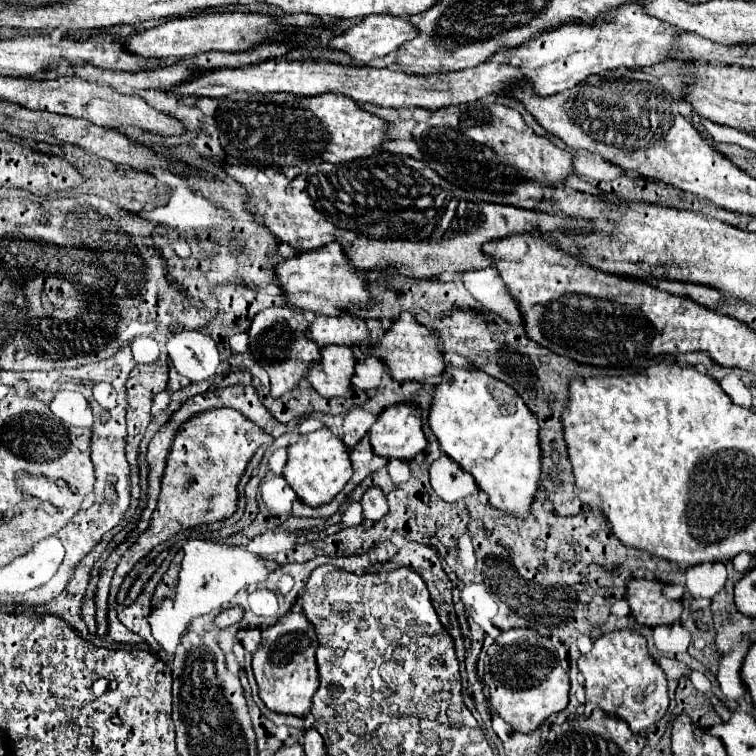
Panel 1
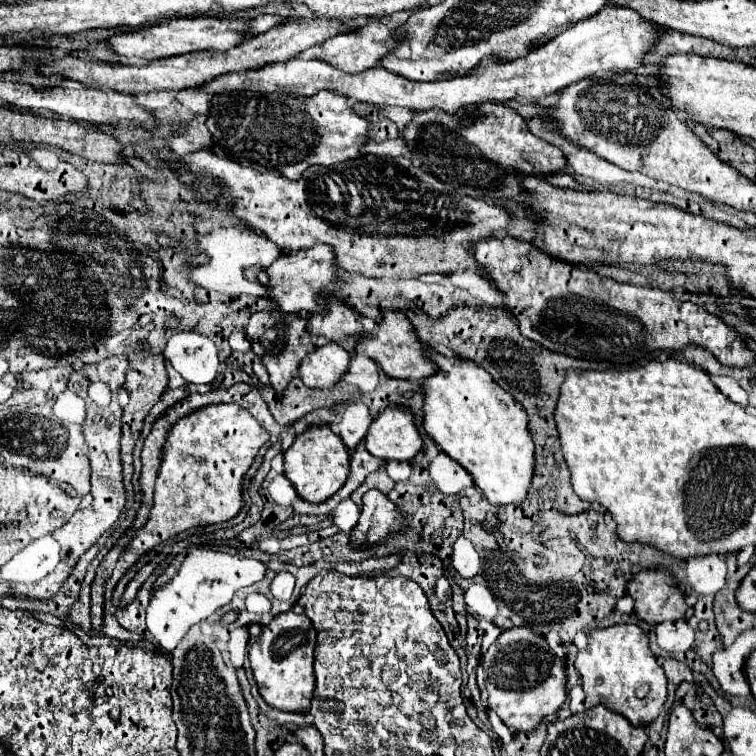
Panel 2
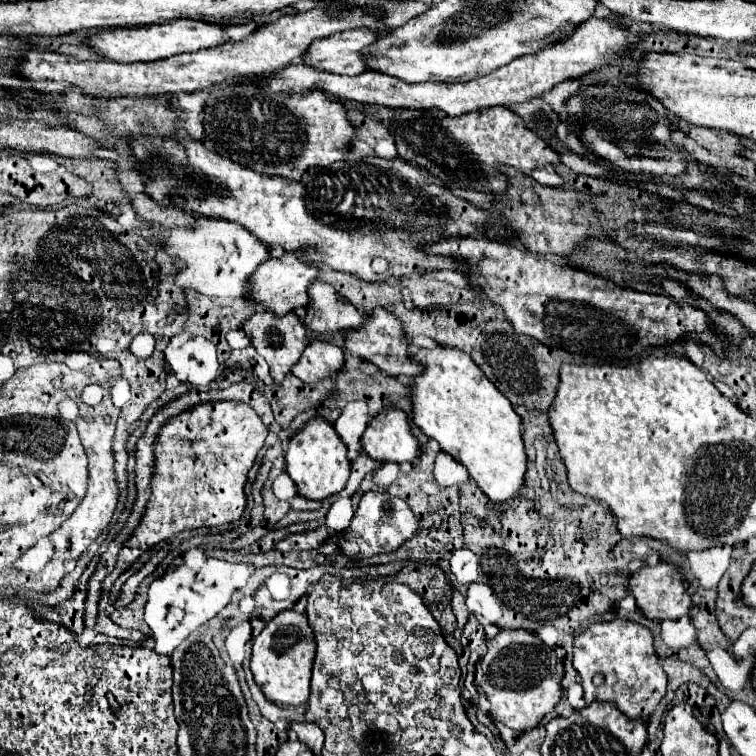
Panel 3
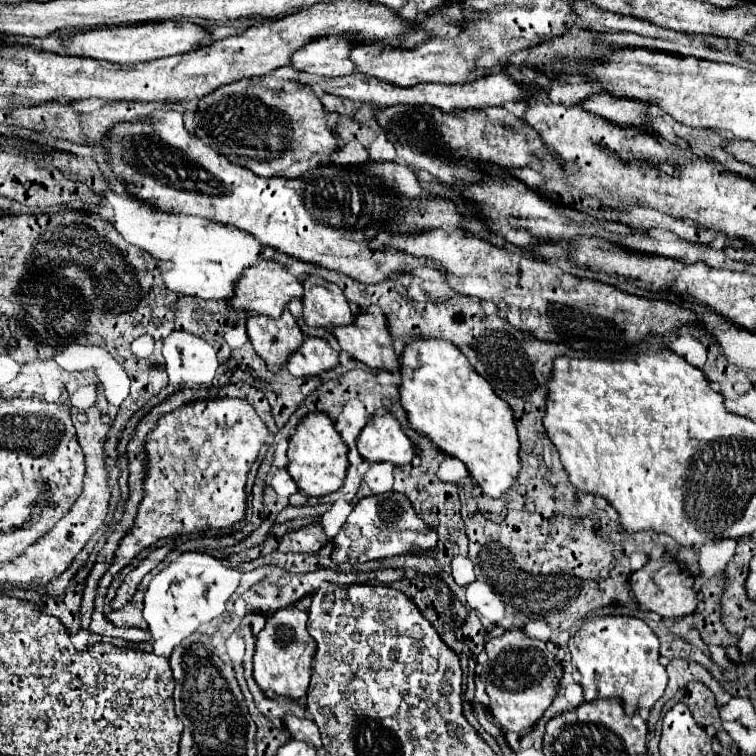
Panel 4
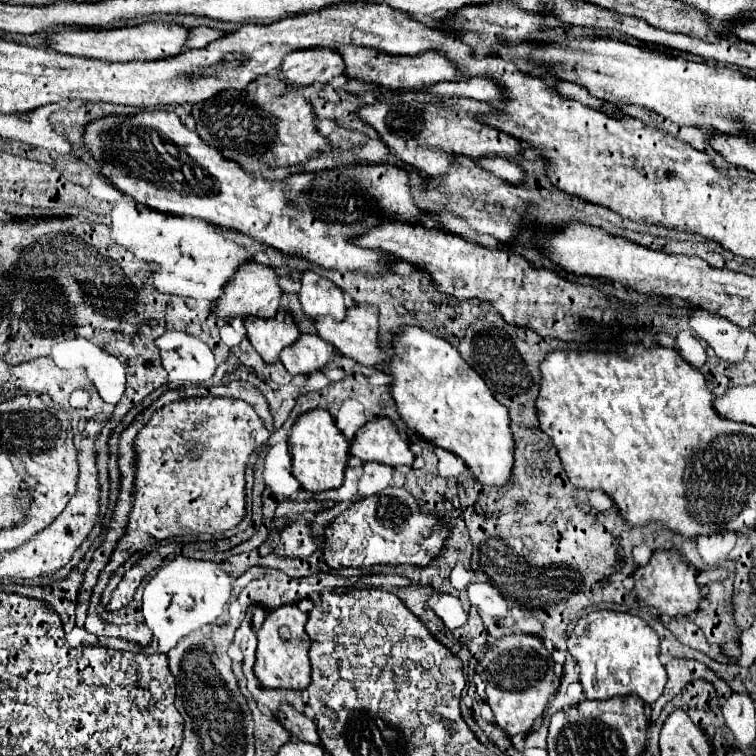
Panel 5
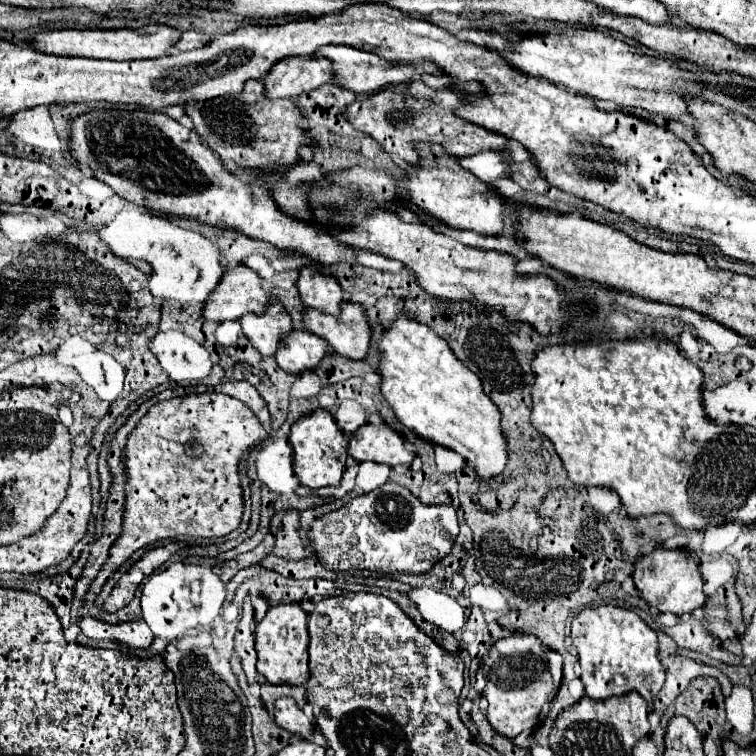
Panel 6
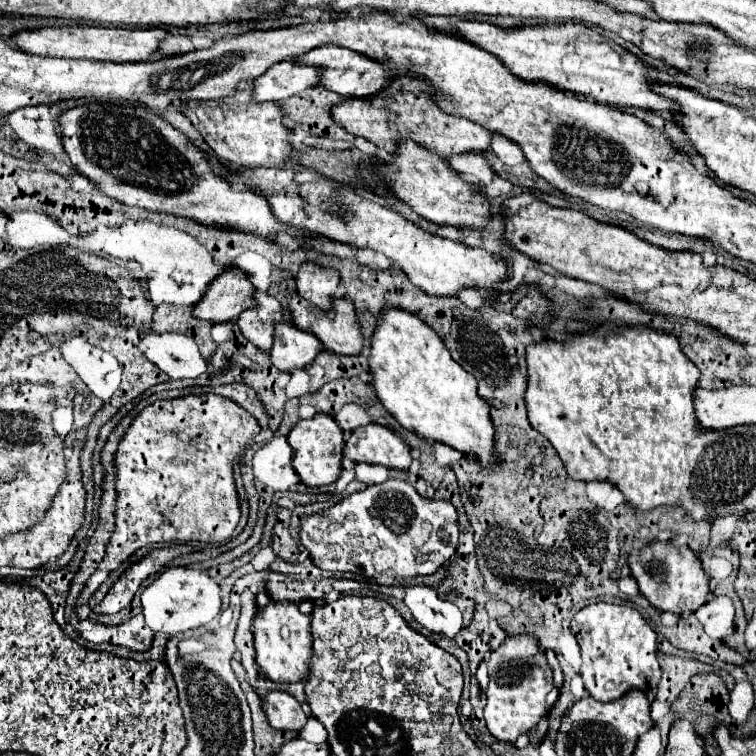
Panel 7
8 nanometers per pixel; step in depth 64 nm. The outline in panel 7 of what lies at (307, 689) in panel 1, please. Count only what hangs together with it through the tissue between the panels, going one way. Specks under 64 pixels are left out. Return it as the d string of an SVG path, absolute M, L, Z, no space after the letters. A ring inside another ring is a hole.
M270 602L254 618L254 648L256 662L266 678L274 682L298 682L308 674L308 664L312 656L312 636L310 636L310 616L302 614L292 602Z

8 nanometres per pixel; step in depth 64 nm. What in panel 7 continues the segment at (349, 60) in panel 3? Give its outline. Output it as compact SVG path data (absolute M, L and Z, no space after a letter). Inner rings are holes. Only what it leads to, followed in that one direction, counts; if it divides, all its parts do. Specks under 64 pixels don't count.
M290 60L278 62L252 82L252 100L282 102L312 86L316 86L314 68L304 68L304 66L292 64Z

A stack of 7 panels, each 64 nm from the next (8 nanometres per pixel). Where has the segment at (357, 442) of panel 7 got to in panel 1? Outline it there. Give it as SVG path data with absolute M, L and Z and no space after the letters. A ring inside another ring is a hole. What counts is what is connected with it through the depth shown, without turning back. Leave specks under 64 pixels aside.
M412 404L388 406L370 428L370 444L382 458L414 460L426 448L420 410Z

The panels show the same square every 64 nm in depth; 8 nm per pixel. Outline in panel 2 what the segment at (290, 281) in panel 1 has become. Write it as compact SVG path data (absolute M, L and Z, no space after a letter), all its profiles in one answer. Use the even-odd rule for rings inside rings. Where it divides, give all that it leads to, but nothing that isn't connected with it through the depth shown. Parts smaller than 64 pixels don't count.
M314 244L312 248L302 248L298 252L290 252L286 256L280 256L270 266L264 268L268 274L268 298L276 304L278 312L322 312L324 308L316 302L320 292L334 284L336 280L336 264L334 264L334 252L328 244Z

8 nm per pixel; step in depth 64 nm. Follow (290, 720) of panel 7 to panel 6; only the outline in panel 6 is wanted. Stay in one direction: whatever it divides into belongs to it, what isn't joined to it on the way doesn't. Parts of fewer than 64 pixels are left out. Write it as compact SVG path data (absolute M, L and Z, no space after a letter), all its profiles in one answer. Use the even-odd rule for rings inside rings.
M278 698L272 706L272 716L274 716L274 722L292 732L292 734L298 734L300 738L310 738L312 734L312 722L306 718L306 714L298 708L296 700L294 698Z

